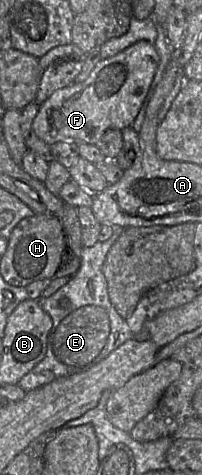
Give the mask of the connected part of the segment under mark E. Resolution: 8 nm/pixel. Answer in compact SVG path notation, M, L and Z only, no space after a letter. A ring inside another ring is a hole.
M118 225L110 226L114 227L114 233L107 241L98 241L91 247L82 248L78 272L53 295L39 299L42 309L51 317L53 325L48 335L48 346L44 358L23 376L18 383L18 386L25 392L39 388L57 378L70 376L89 369L135 335L127 325L126 319L122 318L111 304L107 282L103 274L103 264L110 248L126 229ZM60 299L68 299L68 307L66 309L62 309L59 306Z

